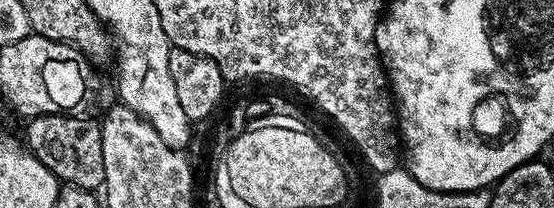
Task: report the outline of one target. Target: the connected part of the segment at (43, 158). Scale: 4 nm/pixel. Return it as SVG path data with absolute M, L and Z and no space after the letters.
M48 114L26 121L25 147L63 184L99 190L105 178L105 158L101 154L101 127L83 116Z

